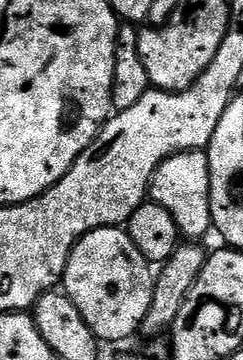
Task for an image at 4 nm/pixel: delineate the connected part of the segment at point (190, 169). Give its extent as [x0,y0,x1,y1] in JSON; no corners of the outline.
[149,150,212,241]

